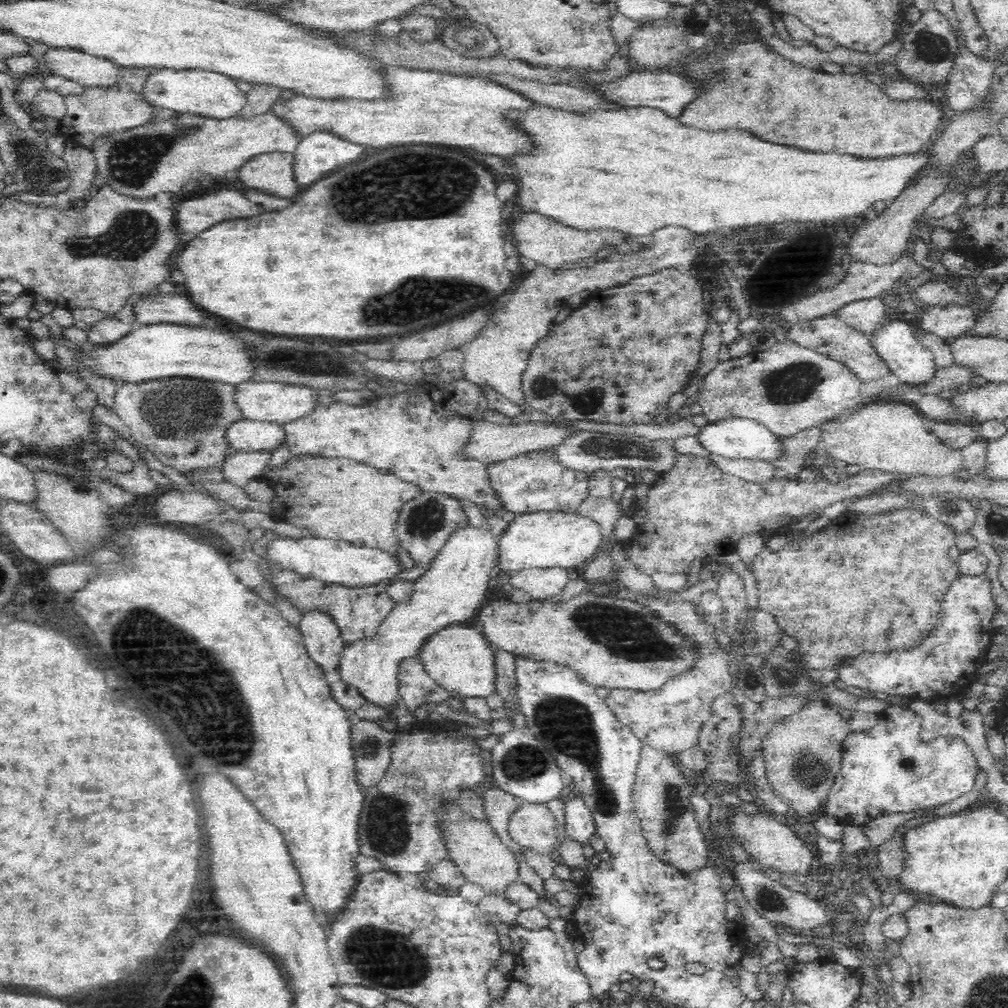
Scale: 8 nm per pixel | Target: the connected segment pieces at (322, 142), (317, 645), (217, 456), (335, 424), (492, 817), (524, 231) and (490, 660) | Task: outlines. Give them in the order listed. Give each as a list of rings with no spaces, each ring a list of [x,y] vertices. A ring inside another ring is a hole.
[[[329,132],[304,137],[295,148],[294,173],[298,185],[310,186],[330,176],[338,166],[360,158],[364,146]]]
[[[319,610],[304,614],[299,630],[309,658],[320,665],[325,674],[338,673],[345,645],[331,616]]]
[[[192,377],[124,382],[117,389],[112,410],[130,428],[133,440],[147,446],[162,464],[176,468],[190,479],[222,466],[228,458],[230,441],[226,430],[234,421],[244,419],[236,392],[236,385]]]
[[[464,378],[442,385],[421,382],[416,390],[410,389],[391,396],[381,395],[369,404],[350,405],[334,402],[329,405],[319,404],[312,414],[298,420],[283,423],[286,431],[286,444],[294,457],[304,459],[328,459],[330,461],[348,458],[377,469],[385,468],[404,482],[416,485],[420,491],[436,491],[454,495],[461,500],[471,502],[488,514],[500,516],[504,505],[492,487],[488,466],[484,461],[468,459],[465,449],[471,436],[471,424],[475,419],[477,408],[486,407],[481,385]]]
[[[488,788],[488,790],[484,790],[481,801],[484,802],[485,818],[500,837],[504,846],[513,852],[517,860],[518,872],[524,872],[527,862],[522,848],[515,842],[512,842],[508,834],[508,819],[512,811],[521,805],[521,802],[500,788]]]
[[[518,212],[512,222],[512,240],[521,256],[531,258],[537,264],[546,265],[552,269],[564,269],[566,264],[575,264],[579,260],[595,256],[605,245],[616,249],[626,249],[627,244],[624,233],[614,230],[578,230],[574,227],[564,226],[537,213]]]
[[[456,623],[440,630],[428,642],[419,655],[431,678],[450,693],[463,698],[488,698],[493,696],[497,684],[496,651],[474,626]]]

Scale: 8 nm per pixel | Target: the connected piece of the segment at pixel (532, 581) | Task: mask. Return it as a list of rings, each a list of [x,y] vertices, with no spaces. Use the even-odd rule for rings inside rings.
[[[564,567],[527,568],[510,571],[509,582],[529,594],[531,599],[551,599],[560,594],[570,581],[570,570]]]

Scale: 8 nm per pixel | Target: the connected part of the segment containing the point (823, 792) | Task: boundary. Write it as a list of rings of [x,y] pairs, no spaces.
[[[823,699],[809,700],[800,712],[782,718],[762,741],[766,776],[775,793],[788,802],[794,816],[808,821],[815,810],[824,806],[832,790],[834,775],[842,762],[842,742],[852,733],[848,718],[840,716],[838,708]]]

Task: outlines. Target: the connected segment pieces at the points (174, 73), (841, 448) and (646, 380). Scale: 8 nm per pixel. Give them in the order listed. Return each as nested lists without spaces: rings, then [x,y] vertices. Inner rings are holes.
[[[157,69],[144,82],[142,93],[148,102],[160,109],[217,119],[236,117],[247,101],[246,91],[237,87],[235,79],[202,69]]]
[[[874,401],[861,406],[853,411],[848,418],[829,418],[819,427],[821,437],[819,446],[822,448],[824,456],[836,459],[842,465],[857,464],[862,468],[873,468],[886,470],[888,472],[900,473],[900,478],[912,478],[916,475],[928,475],[931,477],[958,474],[960,470],[966,470],[968,474],[974,476],[979,474],[983,467],[985,446],[987,440],[983,442],[973,442],[964,448],[948,448],[936,438],[928,427],[923,425],[924,416],[907,401],[888,402],[886,404]]]
[[[669,268],[633,278],[623,285],[617,285],[608,290],[597,291],[592,294],[587,302],[578,307],[570,317],[567,317],[563,322],[555,323],[550,328],[548,336],[542,338],[534,346],[522,378],[522,389],[524,389],[526,404],[534,407],[536,411],[552,416],[554,419],[592,420],[612,424],[652,422],[655,416],[666,412],[668,402],[670,402],[673,394],[685,390],[698,368],[703,336],[706,334],[709,318],[706,315],[704,302],[702,301],[704,300],[702,291],[702,286],[692,276],[688,276],[686,271]]]

